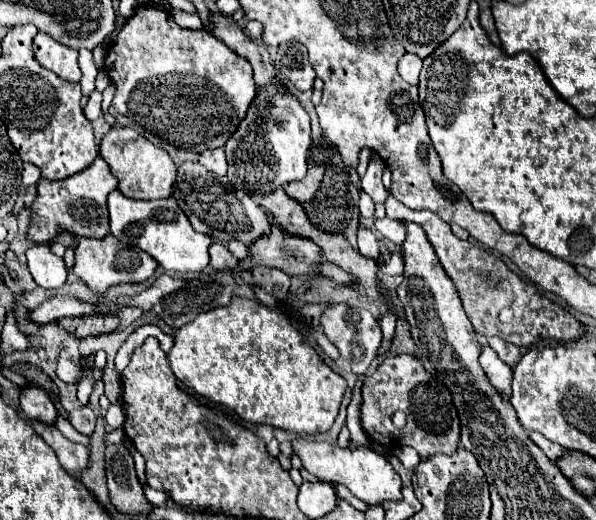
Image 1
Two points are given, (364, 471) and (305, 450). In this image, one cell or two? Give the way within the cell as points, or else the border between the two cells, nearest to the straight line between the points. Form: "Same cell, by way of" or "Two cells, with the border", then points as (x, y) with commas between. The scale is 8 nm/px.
Same cell, by way of (326, 463)

